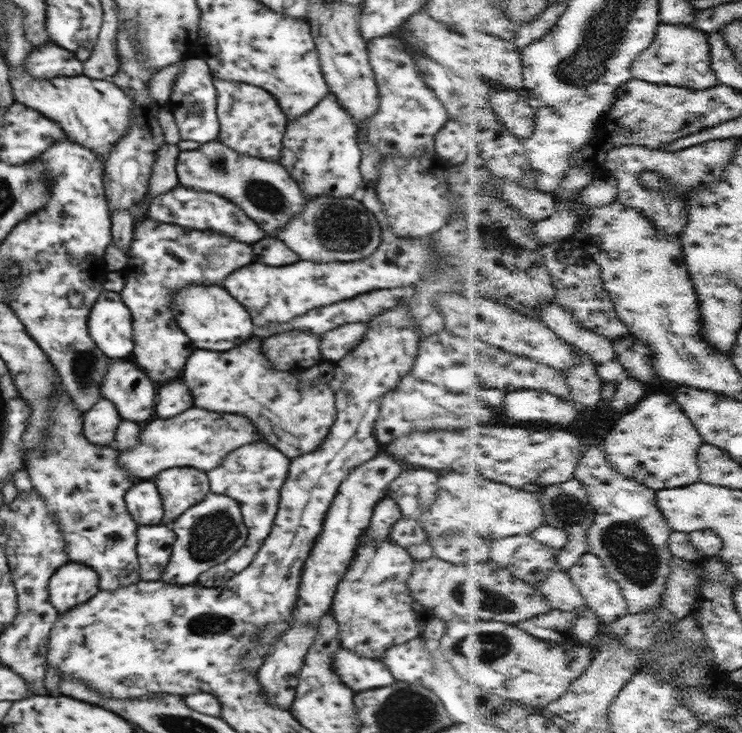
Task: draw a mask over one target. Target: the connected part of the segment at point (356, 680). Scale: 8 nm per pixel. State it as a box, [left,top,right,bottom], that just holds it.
[335,648,397,693]

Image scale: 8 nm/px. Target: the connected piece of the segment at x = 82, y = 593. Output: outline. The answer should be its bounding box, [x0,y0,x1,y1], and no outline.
[48,563,99,613]

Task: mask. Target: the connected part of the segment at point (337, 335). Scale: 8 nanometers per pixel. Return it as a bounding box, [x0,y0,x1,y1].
[321,324,366,364]

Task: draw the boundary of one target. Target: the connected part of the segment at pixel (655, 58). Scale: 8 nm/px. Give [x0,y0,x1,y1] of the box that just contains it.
[633,23,721,90]

